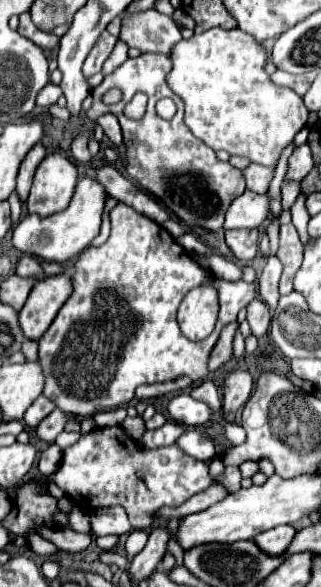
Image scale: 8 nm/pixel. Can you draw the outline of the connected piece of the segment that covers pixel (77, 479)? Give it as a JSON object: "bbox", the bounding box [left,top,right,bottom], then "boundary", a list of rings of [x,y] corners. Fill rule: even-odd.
{"bbox":[45,425,241,529],"boundary":[[[113,425],[83,433],[77,443],[67,447],[59,469],[45,477],[45,485],[49,483],[57,483],[87,513],[111,505],[123,505],[133,529],[147,529],[161,507],[179,507],[209,485],[223,485],[227,493],[239,491],[241,471],[239,467],[229,465],[221,475],[211,477],[209,467],[203,461],[189,457],[177,443],[157,449],[145,449],[139,443],[129,445],[125,429]]]}

